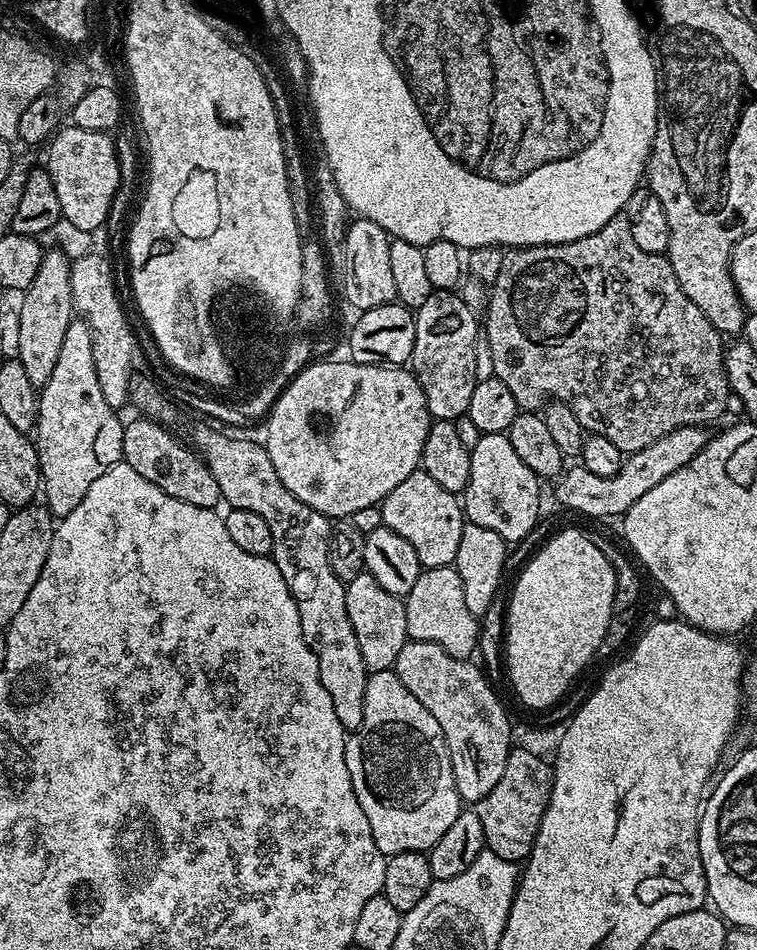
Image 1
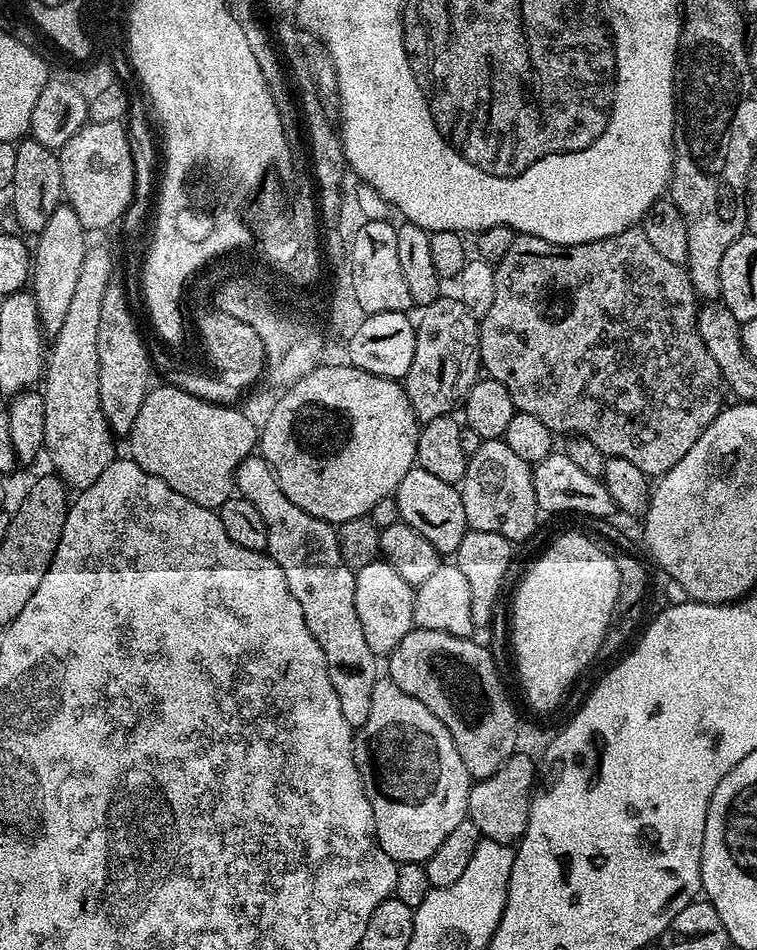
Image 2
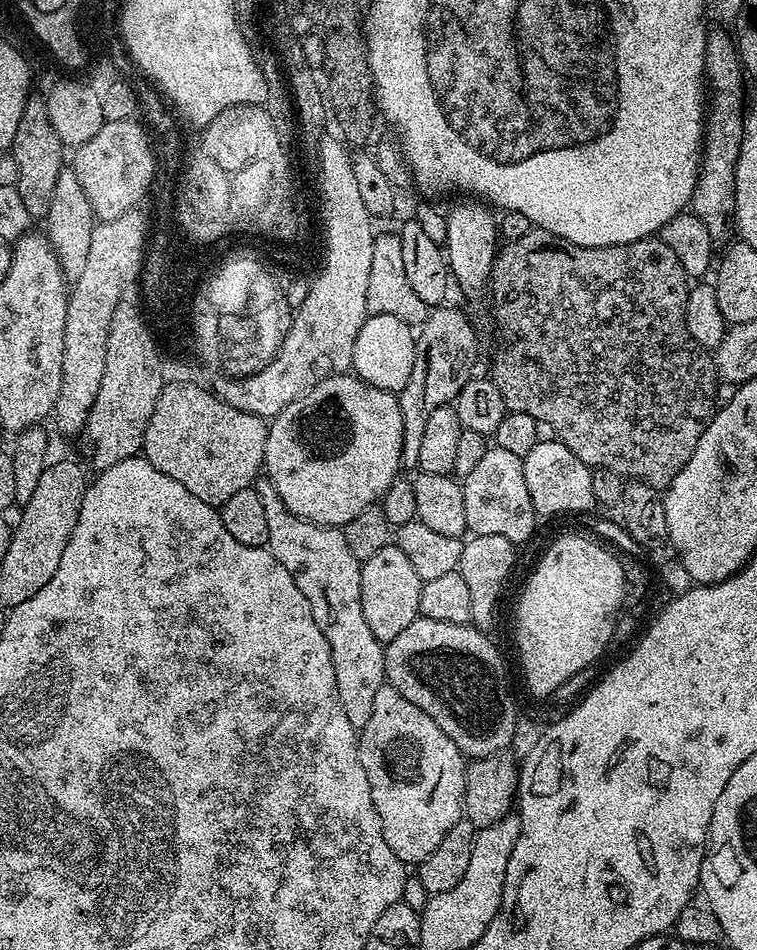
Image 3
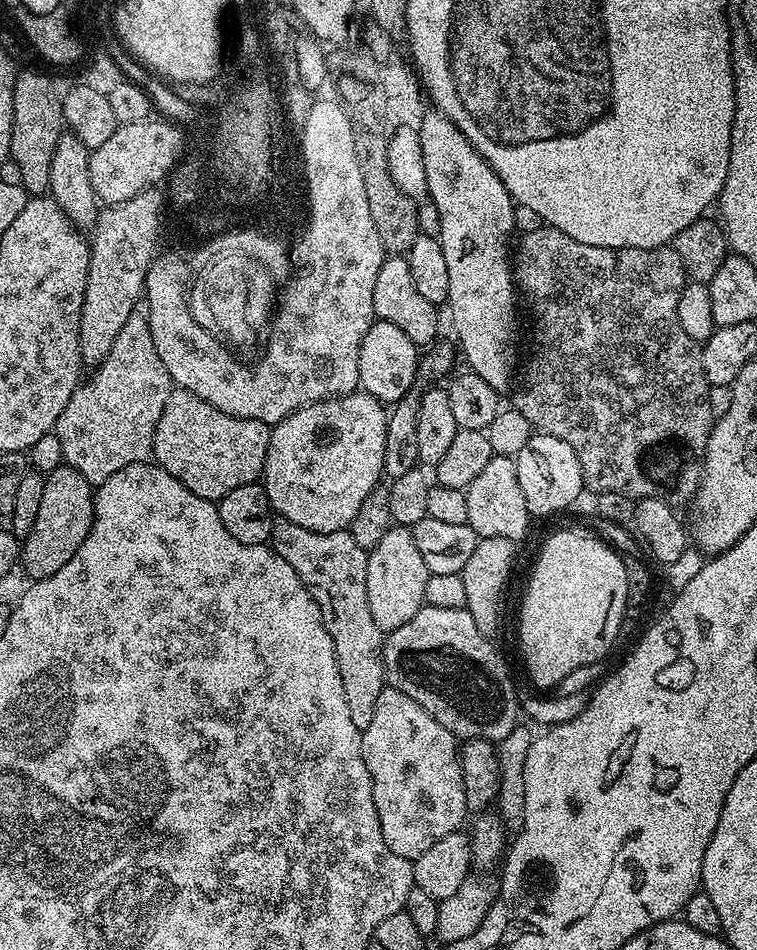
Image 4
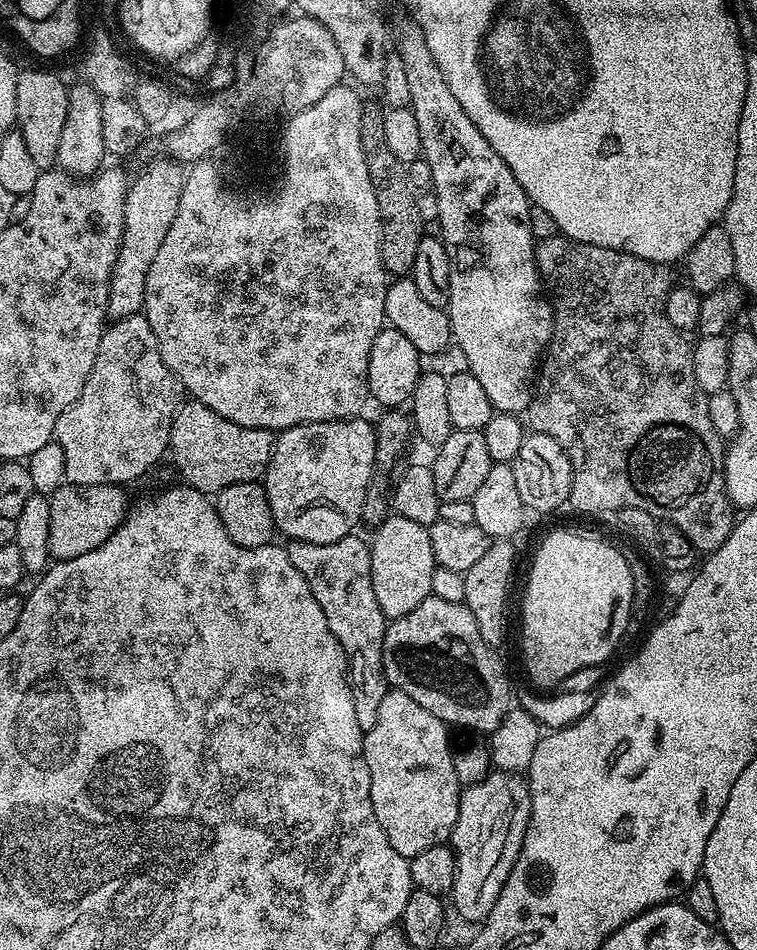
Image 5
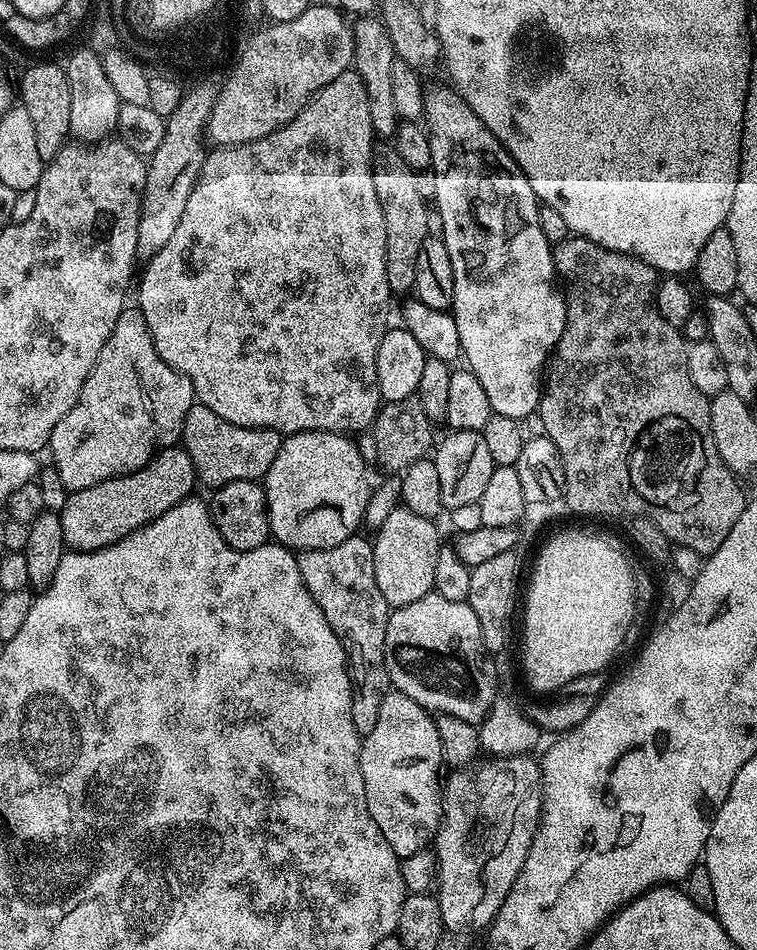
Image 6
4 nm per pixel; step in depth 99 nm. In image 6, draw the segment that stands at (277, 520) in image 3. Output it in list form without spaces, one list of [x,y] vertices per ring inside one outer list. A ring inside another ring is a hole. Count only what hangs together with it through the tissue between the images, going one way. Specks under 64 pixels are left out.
[[[357,534],[346,538],[346,542],[338,542],[338,546],[300,552],[296,556],[296,561],[302,574],[302,582],[306,582],[306,590],[310,590],[322,614],[326,614],[330,630],[334,630],[334,634],[338,634],[338,638],[344,643],[344,652],[348,655],[348,672],[352,675],[352,721],[354,730],[363,738],[370,734],[370,730],[374,730],[374,725],[378,723],[378,710],[382,707],[382,698],[390,691],[384,653],[390,606],[386,598],[382,598],[382,590],[378,590],[378,578],[374,578],[373,541],[363,540],[362,536]]]

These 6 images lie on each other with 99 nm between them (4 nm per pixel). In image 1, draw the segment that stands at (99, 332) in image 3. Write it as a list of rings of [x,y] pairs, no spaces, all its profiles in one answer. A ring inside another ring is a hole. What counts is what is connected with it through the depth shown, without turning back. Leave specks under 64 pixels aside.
[[[83,318],[73,319],[66,330],[58,362],[38,395],[40,414],[36,418],[34,443],[40,463],[42,500],[53,517],[59,518],[75,510],[86,490],[90,490],[94,478],[106,474],[110,466],[121,463],[124,455],[122,434],[125,421],[116,417],[119,416],[117,409],[106,402],[102,386],[98,386],[94,342],[90,326]]]

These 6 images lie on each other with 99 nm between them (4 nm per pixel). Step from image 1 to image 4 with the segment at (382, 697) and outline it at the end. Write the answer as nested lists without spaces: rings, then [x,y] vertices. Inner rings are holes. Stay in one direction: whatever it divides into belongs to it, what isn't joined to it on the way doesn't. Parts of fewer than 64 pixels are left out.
[[[385,686],[382,694],[378,694],[370,726],[360,733],[360,741],[366,770],[370,770],[382,838],[386,838],[386,846],[390,846],[394,854],[414,861],[426,854],[438,838],[446,838],[446,834],[463,825],[460,823],[470,809],[466,790],[462,790],[457,737],[452,736],[442,722],[430,718],[414,698]]]

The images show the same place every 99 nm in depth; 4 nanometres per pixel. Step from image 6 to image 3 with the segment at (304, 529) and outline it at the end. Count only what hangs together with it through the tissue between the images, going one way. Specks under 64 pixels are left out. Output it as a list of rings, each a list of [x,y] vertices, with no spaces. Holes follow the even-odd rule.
[[[341,374],[331,376],[322,382],[318,382],[306,394],[302,394],[290,406],[286,406],[277,416],[271,417],[266,438],[266,450],[264,451],[263,471],[266,478],[274,486],[274,490],[282,498],[286,510],[290,510],[298,518],[309,520],[315,524],[325,526],[343,526],[352,518],[355,518],[368,507],[375,505],[391,487],[393,481],[401,475],[400,451],[402,450],[402,410],[397,393],[387,392],[378,386],[368,384],[355,374]]]

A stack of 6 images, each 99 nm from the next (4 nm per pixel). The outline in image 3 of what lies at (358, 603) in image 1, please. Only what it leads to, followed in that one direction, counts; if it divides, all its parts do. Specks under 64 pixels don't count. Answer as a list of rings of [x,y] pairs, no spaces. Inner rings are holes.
[[[389,542],[372,558],[361,563],[362,614],[370,625],[374,638],[378,638],[381,644],[386,646],[391,640],[398,638],[398,634],[402,634],[402,630],[406,630],[406,626],[410,626],[410,622],[420,616],[418,598],[421,583],[410,558],[406,558],[406,554],[402,554],[402,550],[394,542]]]

